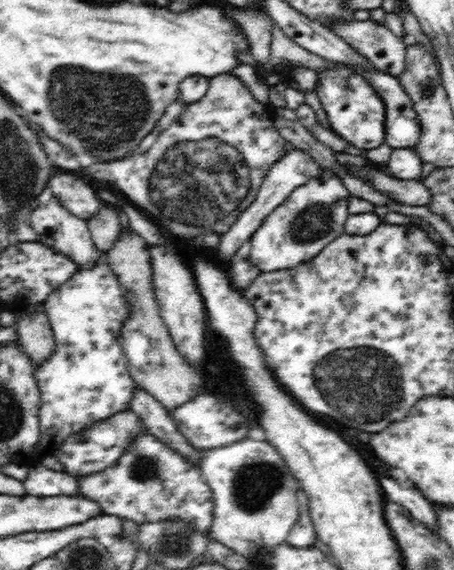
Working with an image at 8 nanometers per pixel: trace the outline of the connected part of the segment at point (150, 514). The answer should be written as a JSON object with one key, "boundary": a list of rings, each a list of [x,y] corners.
{"boundary":[[[147,430],[130,442],[115,464],[78,480],[80,494],[94,500],[105,515],[139,523],[181,519],[193,523],[201,533],[210,531],[213,497],[200,469]]]}

